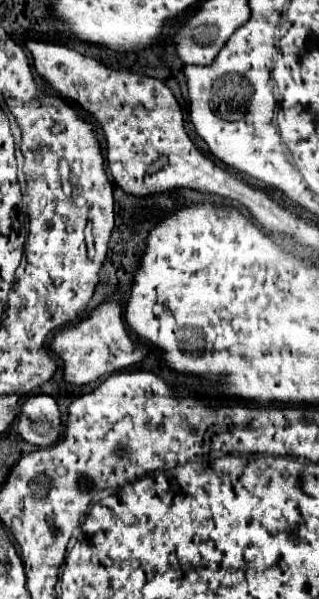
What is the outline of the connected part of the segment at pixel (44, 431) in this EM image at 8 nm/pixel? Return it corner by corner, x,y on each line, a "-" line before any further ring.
33,395
29,397
17,421
19,433
27,443
49,447
61,435
61,411
57,401
49,395

